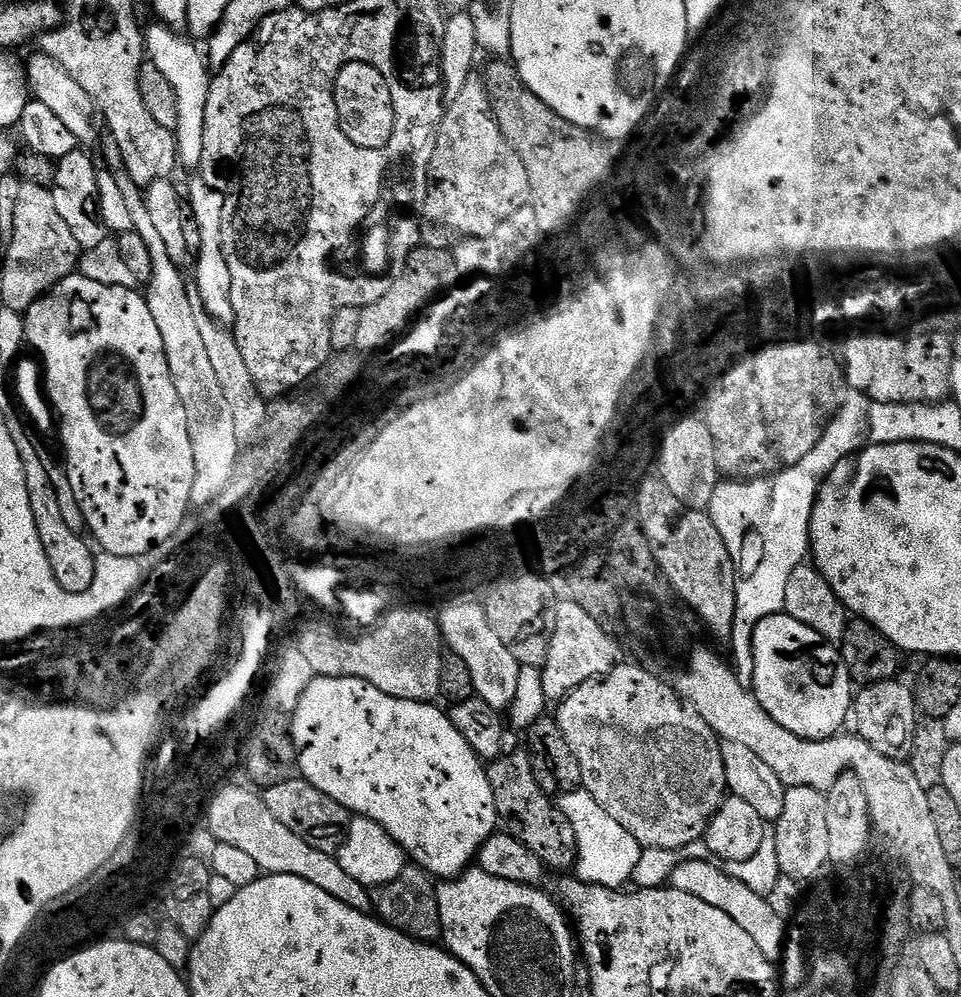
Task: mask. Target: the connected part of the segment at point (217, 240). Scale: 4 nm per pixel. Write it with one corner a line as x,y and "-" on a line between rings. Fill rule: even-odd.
199,178
186,188
186,196
190,201
191,215
196,217
198,230
202,234
202,246
196,260
196,280
194,286
202,298
204,311
208,312
220,324
231,326
234,322
234,302
230,302
230,286
232,275
230,266
226,262
226,254
222,246
222,214
224,213
224,198
220,193
206,186
206,182
-
192,199
192,204
191,200

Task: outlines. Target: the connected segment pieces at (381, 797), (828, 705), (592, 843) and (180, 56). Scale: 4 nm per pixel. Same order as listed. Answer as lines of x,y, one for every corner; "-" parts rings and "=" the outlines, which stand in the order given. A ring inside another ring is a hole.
316,676
310,682
310,686
306,686
306,694
302,694
296,711
291,713
290,723
292,741
296,747
298,772
303,779
310,781
314,786
318,786
318,790
322,790
322,794
330,794
330,798
334,798
334,802
347,808
349,813
365,816
378,822
378,826
382,826
382,830
386,830
386,834
390,834
390,838
394,838
394,842
398,842
398,846
404,851
405,857
415,867
423,868
433,878
439,878
439,876
444,876
440,878
455,878
475,861
480,847
486,842
486,838
490,838
493,832
497,831
498,817
494,802
494,790
490,790
485,765
476,755
475,750
468,745
466,738
462,738
462,734
454,726
451,715
445,709
443,712
442,709
435,708
436,706
432,702
403,700
402,698
394,698
390,694
382,694
382,690
378,690
378,686
374,686
362,678
=
787,614
771,616
754,630
752,639
754,650
754,674
752,688
756,701
764,707
766,714
786,726
790,734
798,734
804,740
828,740
837,735
844,723
849,723
854,708
854,681
844,661
843,651
835,643
823,640
810,626
802,626
=
577,790
559,797
558,807
566,818
570,818
570,826
574,826
574,834
578,838
578,859
574,869
575,875
588,884
597,884
603,888
623,889
627,880
635,877
642,863
640,843
625,828
618,826
602,806
588,792
=
159,22
151,23
145,29
144,44
147,61
165,75
177,95
178,126
174,133
177,161
182,168
195,171
200,167
205,145
206,101
212,77
207,61
193,41

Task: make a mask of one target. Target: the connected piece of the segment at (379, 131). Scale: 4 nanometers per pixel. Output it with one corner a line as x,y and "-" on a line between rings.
352,62
339,71
335,78
335,105
338,107
338,114
341,122
342,132
352,141
354,146
366,149
387,149
392,143
398,121
396,115
395,93
391,87
389,77
370,63

